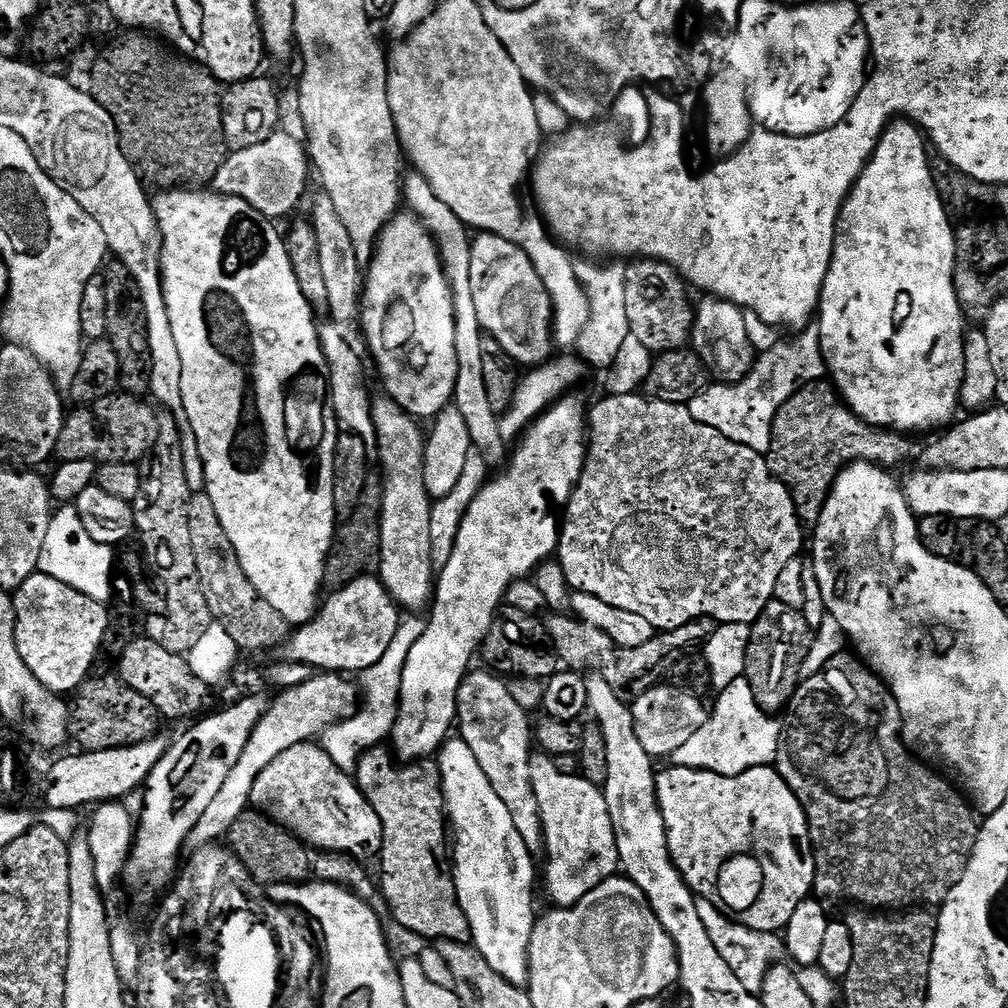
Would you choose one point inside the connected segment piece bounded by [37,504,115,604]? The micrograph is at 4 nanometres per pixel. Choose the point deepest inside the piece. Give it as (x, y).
(68, 553)

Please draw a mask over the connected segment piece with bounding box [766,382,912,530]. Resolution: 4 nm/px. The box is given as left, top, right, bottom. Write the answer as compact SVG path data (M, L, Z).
M828 382L808 384L799 388L778 410L772 423L772 445L768 447L766 459L772 475L786 486L786 490L796 503L796 513L805 529L815 529L820 521L824 503L828 501L828 493L832 483L840 475L843 468L849 464L863 462L878 464L885 470L896 470L899 464L904 464L912 456L912 444L903 432L886 428L874 428L859 416L852 413L851 408L840 399L839 392Z

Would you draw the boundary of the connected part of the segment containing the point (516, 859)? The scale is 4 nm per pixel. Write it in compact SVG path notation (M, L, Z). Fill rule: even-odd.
M449 738L444 741L439 753L438 763L442 774L444 787L444 806L446 820L454 837L454 847L450 856L454 861L454 879L458 902L470 922L472 931L471 943L506 978L506 982L527 985L528 982L528 947L532 937L532 928L538 919L538 912L532 909L532 887L538 884L538 864L535 864L534 854L522 842L522 834L514 830L514 818L510 818L510 810L502 803L502 798L494 794L494 786L490 786L486 774L482 774L482 766L459 738Z

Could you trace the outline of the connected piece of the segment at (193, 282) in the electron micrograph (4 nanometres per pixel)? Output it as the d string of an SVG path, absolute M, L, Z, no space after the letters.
M164 190L164 191L161 191L161 192L160 192L160 193L159 193L159 195L157 195L157 196L160 196L160 197L158 197L158 198L157 198L157 197L155 197L155 199L153 199L153 200L152 200L152 213L154 213L154 214L155 214L155 215L156 215L156 225L158 225L158 226L159 226L159 228L160 228L160 235L161 235L161 238L160 238L160 281L162 281L162 282L163 282L163 284L164 284L164 301L165 301L165 302L166 302L166 310L167 310L167 311L168 311L168 317L169 317L169 318L170 318L170 330L174 330L174 342L175 342L175 343L176 343L176 345L178 345L178 358L182 358L182 402L183 402L183 403L184 403L184 412L185 412L185 414L187 414L187 415L188 415L188 424L189 424L189 425L190 425L190 430L191 430L191 431L192 431L192 433L193 433L193 434L194 434L194 438L195 438L195 439L196 439L196 441L197 441L197 442L198 442L198 450L199 450L199 451L200 451L200 457L201 457L201 458L202 458L202 462L203 462L203 463L204 463L204 481L205 481L205 483L206 483L206 491L207 491L207 494L208 494L208 497L209 497L209 498L210 498L210 502L214 502L214 510L218 510L218 522L222 522L222 530L226 530L226 538L230 538L230 546L234 546L234 550L235 550L235 551L236 551L236 553L237 553L237 554L238 554L238 562L239 562L239 563L240 563L240 565L241 565L241 566L242 566L242 570L243 570L243 571L244 571L244 573L245 573L245 574L246 574L246 578L250 578L250 582L251 582L251 583L252 583L252 585L253 585L253 586L254 586L254 590L258 590L258 594L262 594L262 598L266 598L266 602L270 602L270 606L274 606L274 610L275 610L275 611L276 611L276 613L278 613L278 615L280 615L280 617L282 617L282 619L283 619L283 620L284 620L284 623L285 623L285 625L288 625L288 626L299 626L299 625L302 625L302 624L307 624L307 623L308 623L308 621L309 621L309 620L311 620L311 619L312 619L312 617L313 617L313 616L315 616L315 615L316 615L316 613L317 613L317 611L318 611L318 605L319 605L319 604L320 604L320 603L321 603L321 600L322 600L322 595L321 595L321 596L320 596L320 588L321 588L321 589L322 589L322 585L323 585L323 584L324 584L324 565L325 565L325 564L327 564L327 563L328 563L328 553L329 553L329 552L331 552L331 551L332 551L332 542L333 542L333 540L335 540L335 539L336 539L336 530L337 530L337 527L338 527L338 517L337 517L337 515L336 515L336 503L335 503L335 502L334 502L334 486L335 486L335 485L336 485L336 482L335 482L335 479L334 479L334 468L333 468L333 465L332 465L332 464L331 464L331 463L328 463L328 464L320 464L320 443L322 443L322 442L323 442L323 440L324 440L324 408L325 408L325 412L326 412L326 405L327 405L327 404L328 404L328 403L329 403L329 400L330 400L330 389L329 389L329 387L328 387L328 378L327 378L327 375L326 375L326 369L327 369L327 367L328 367L328 363L327 363L327 362L326 362L326 358L325 358L325 357L324 357L324 351L323 351L323 350L322 350L322 346L321 346L321 345L320 345L320 329L319 329L319 327L318 327L318 322L317 322L317 320L316 320L316 321L315 321L315 320L314 320L314 319L313 319L313 318L312 318L312 312L314 312L314 310L313 310L313 307L312 307L312 306L311 306L311 305L310 305L310 304L309 304L309 302L308 302L308 300L307 300L307 299L305 299L305 297L304 297L304 295L303 295L303 294L302 294L302 286L298 286L298 278L297 278L297 277L296 277L296 275L295 275L295 274L294 274L294 266L293 266L293 265L292 265L292 259L291 259L291 258L290 258L290 254L289 254L289 253L288 253L288 246L287 246L287 243L286 243L286 240L285 240L285 237L284 237L284 236L283 236L283 235L282 235L282 232L279 232L279 230L278 230L278 229L276 229L276 228L279 228L279 227L277 227L277 225L276 225L276 224L275 224L275 223L273 223L273 221L271 221L271 220L269 220L269 219L268 219L268 217L267 217L267 216L263 216L263 214L261 214L261 212L259 212L259 211L258 211L258 210L254 210L254 206L250 206L250 205L249 205L249 204L247 204L247 203L246 203L246 201L244 201L244 200L243 200L243 199L242 199L242 198L238 198L238 197L237 197L237 196L221 196L221 195L219 195L219 194L217 194L217 193L216 193L216 192L215 192L215 191L212 191L212 190Z

